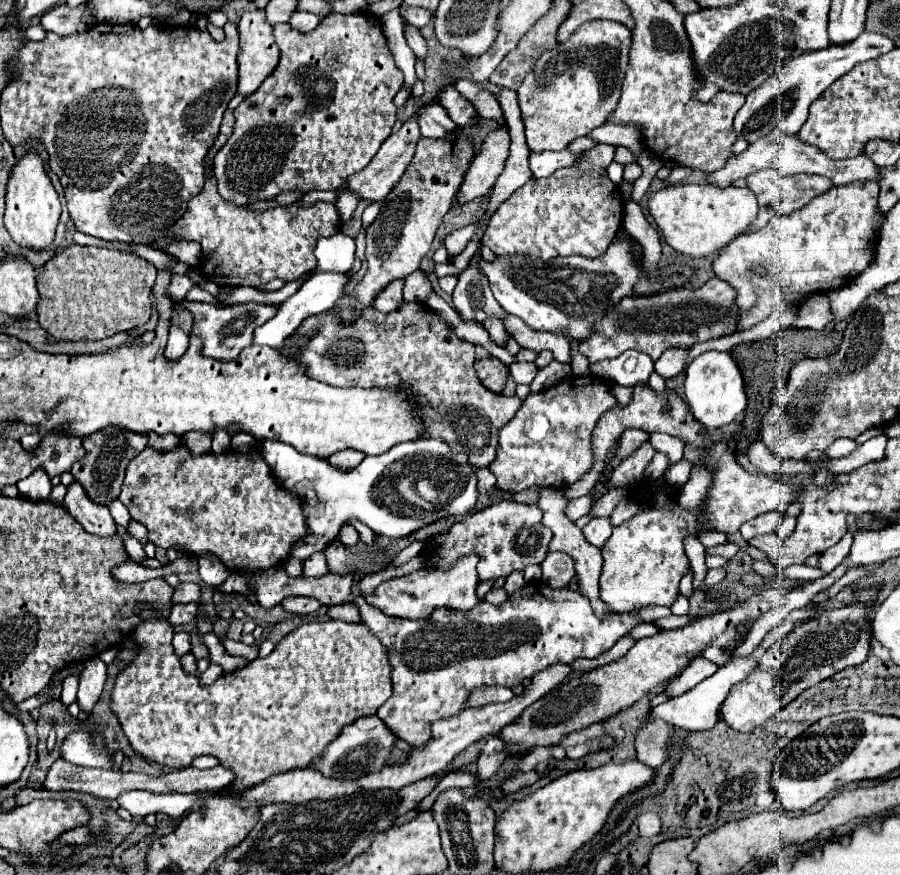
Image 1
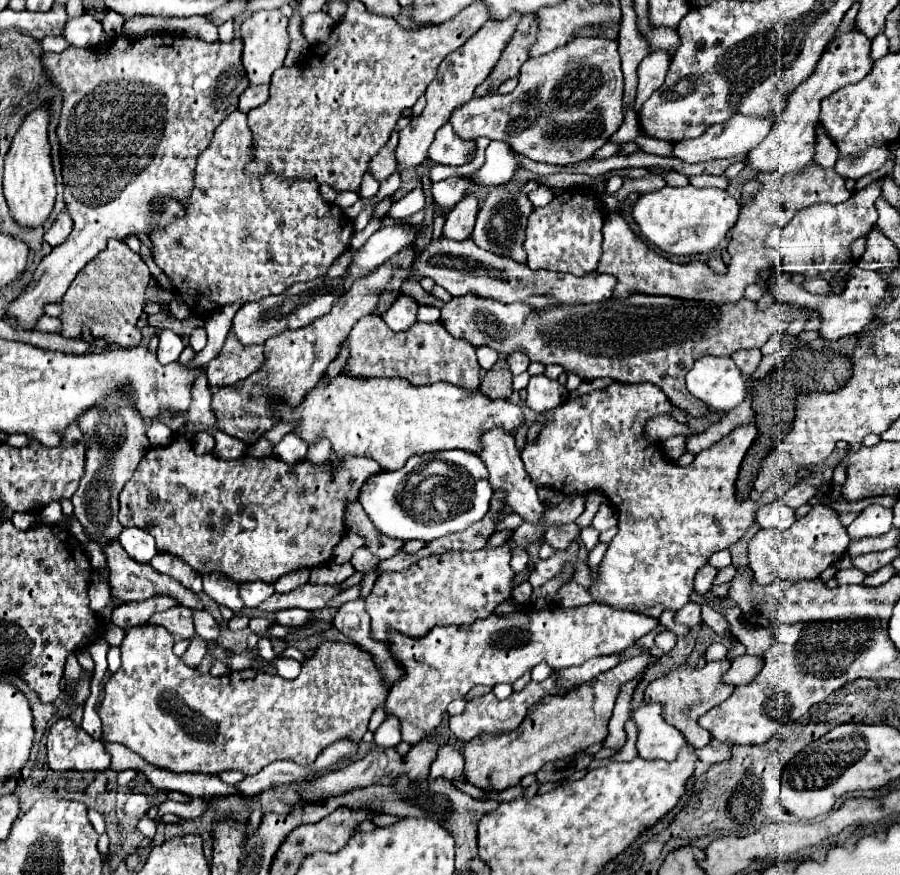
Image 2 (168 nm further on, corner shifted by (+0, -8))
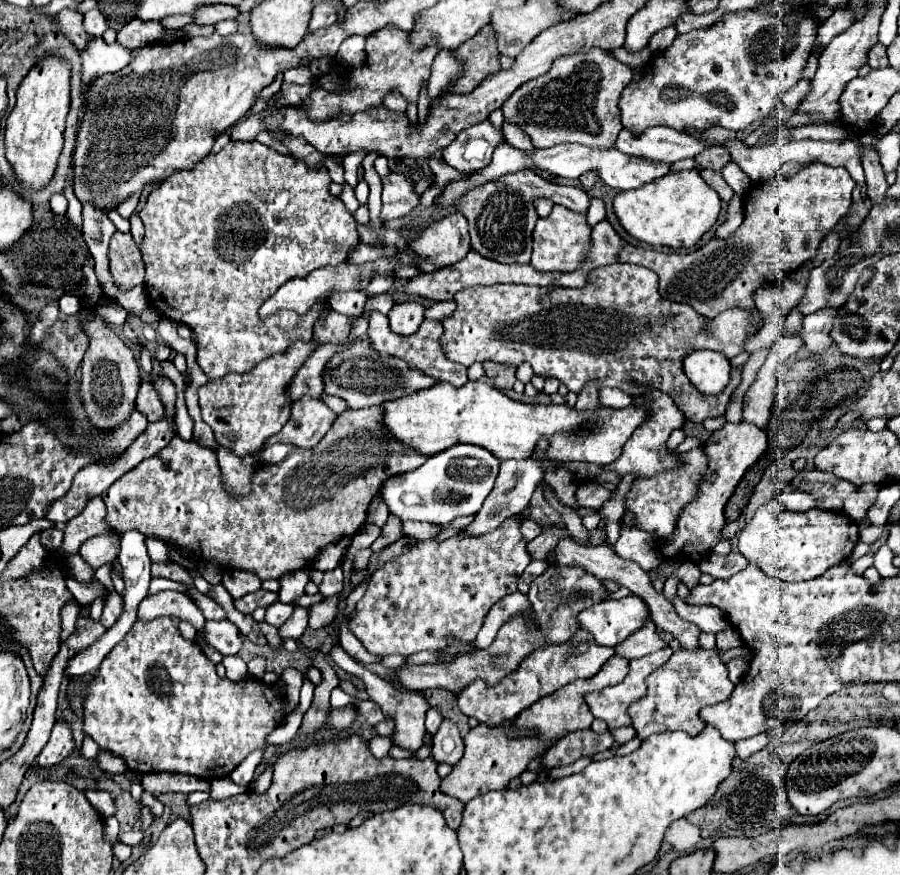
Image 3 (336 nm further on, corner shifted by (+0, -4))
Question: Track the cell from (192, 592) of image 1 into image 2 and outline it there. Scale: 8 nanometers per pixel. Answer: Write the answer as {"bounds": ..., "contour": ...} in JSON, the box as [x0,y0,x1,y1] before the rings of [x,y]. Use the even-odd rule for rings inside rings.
{"bounds":[110,596,176,628],"contour":[[[154,596],[142,602],[132,602],[132,604],[122,604],[112,612],[110,622],[126,628],[126,626],[138,626],[144,624],[154,612],[162,612],[176,606],[176,600],[168,600],[168,596]]]}

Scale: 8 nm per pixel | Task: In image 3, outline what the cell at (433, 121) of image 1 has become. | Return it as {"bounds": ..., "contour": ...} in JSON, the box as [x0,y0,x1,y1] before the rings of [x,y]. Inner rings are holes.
{"bounds":[440,120,502,172],"contour":[[[484,120],[464,132],[458,132],[456,140],[440,152],[444,162],[458,172],[474,172],[492,160],[492,152],[502,140],[502,132],[496,130],[490,120]]]}

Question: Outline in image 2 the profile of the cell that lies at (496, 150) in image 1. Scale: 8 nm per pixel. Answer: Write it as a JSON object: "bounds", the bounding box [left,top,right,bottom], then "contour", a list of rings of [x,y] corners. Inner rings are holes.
{"bounds":[442,196,478,240],"contour":[[[466,196],[448,216],[442,228],[442,236],[450,238],[450,240],[466,240],[472,234],[474,222],[476,222],[476,214],[478,214],[478,198]]]}

